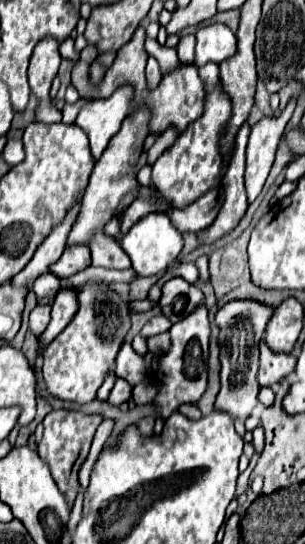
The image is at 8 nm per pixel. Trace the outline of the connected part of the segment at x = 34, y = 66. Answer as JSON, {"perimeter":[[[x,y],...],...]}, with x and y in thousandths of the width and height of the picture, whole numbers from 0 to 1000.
{"perimeter":[[[151,66],[138,70],[118,88],[111,88],[111,99],[98,107],[98,118],[92,125],[92,149],[105,169],[118,173],[118,180],[144,176],[144,188],[164,188],[164,154],[170,154],[170,143],[184,140],[190,132],[190,121],[197,121],[197,96],[190,96],[190,74],[177,74],[170,66]]]}

